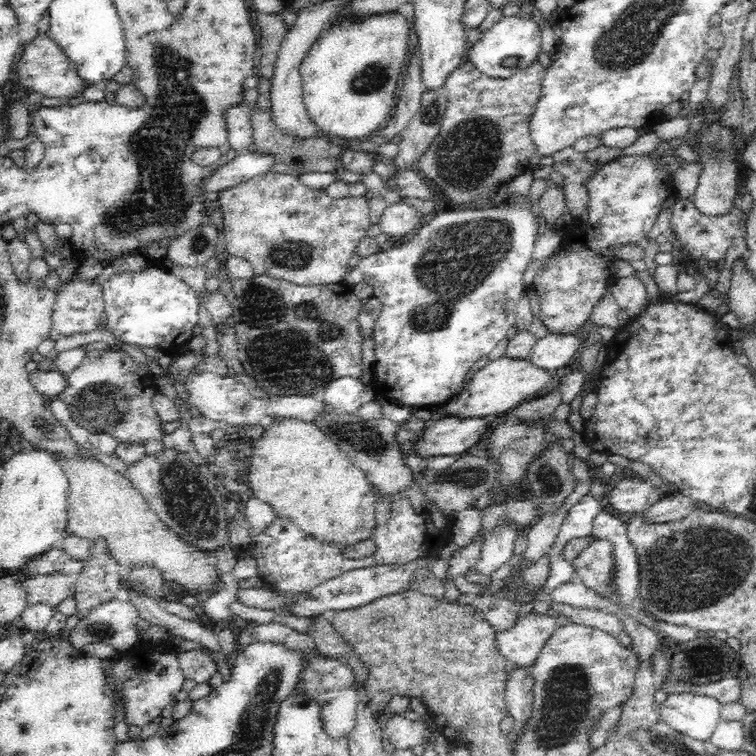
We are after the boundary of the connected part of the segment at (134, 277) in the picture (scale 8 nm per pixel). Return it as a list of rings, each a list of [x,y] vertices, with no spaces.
[[[146,255],[146,266],[138,272],[118,272],[100,284],[102,289],[102,299],[104,299],[104,321],[105,326],[116,340],[125,342],[126,345],[145,346],[162,350],[169,355],[182,353],[188,347],[189,341],[194,336],[194,328],[199,325],[198,310],[200,300],[196,292],[182,279],[170,273],[166,268],[159,266],[158,260]]]

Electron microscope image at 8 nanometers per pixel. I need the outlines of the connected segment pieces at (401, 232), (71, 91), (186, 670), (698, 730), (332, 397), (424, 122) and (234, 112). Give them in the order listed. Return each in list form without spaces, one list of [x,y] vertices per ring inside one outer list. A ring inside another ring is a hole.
[[[403,201],[389,205],[379,220],[381,232],[389,238],[400,238],[420,228],[422,214]]]
[[[42,32],[25,44],[24,52],[16,64],[16,74],[18,74],[18,82],[22,86],[27,89],[31,88],[33,92],[43,94],[48,98],[75,100],[81,97],[86,88],[61,48],[52,38]]]
[[[202,650],[177,651],[180,670],[188,680],[204,683],[217,671],[214,658],[208,652]]]
[[[694,692],[670,693],[658,717],[674,730],[701,741],[709,740],[721,719],[722,703]]]
[[[351,377],[340,378],[334,380],[325,386],[320,398],[328,404],[330,409],[338,413],[348,413],[349,415],[356,414],[358,407],[366,402],[376,399],[375,391],[372,385],[364,385],[361,380]]]
[[[425,90],[421,106],[408,126],[399,132],[400,143],[398,155],[390,160],[390,176],[384,178],[384,188],[398,192],[398,170],[418,169],[420,160],[436,136],[440,134],[440,126],[448,107],[448,99],[444,92]]]
[[[243,100],[234,106],[226,108],[224,122],[226,123],[228,142],[236,152],[246,151],[253,144],[253,126],[250,120],[252,109]]]

